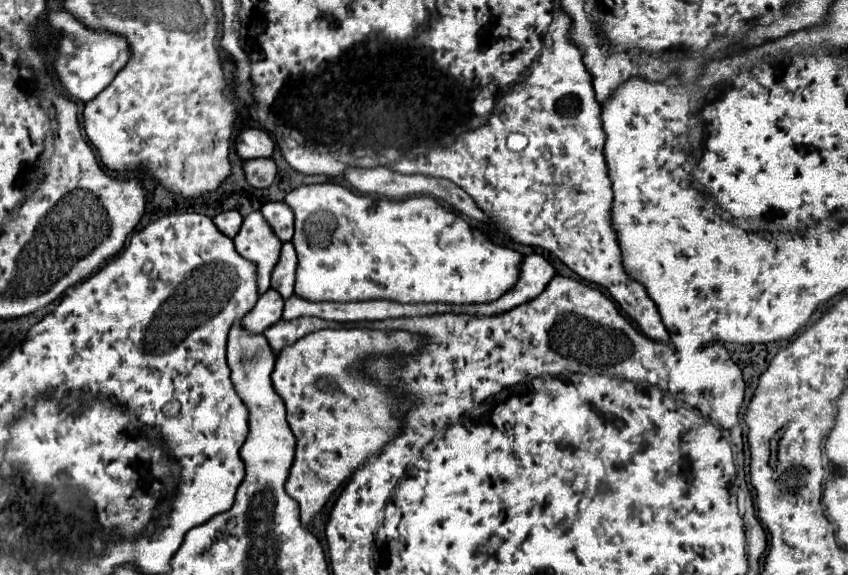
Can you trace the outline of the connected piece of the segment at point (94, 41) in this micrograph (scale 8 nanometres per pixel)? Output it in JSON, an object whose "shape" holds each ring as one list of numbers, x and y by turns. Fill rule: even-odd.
{"shape":[[48,12,46,22,60,30,62,40,58,48,58,56,54,60,54,70,62,82,62,86,68,90,68,94,74,100,90,102,96,98,120,72,120,68,130,60,130,48,124,36,106,32,106,30,94,30,84,26,78,18,74,18,70,12]]}

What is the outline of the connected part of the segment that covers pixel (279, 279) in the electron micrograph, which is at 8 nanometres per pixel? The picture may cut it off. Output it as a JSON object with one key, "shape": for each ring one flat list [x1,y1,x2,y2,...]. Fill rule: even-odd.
{"shape":[[292,242,282,244,282,252,280,252,280,260,276,264,276,268,272,270,272,288,276,292,280,292,280,296,284,300,288,300,294,294,294,272,296,272,296,252]]}

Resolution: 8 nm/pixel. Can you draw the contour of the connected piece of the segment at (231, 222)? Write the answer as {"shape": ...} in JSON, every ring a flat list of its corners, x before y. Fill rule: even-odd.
{"shape":[[230,210,230,212,222,212,218,216,214,216,214,224,218,226,218,230,230,238,234,238,240,230,240,224,242,224,242,216,236,212,236,210]]}

